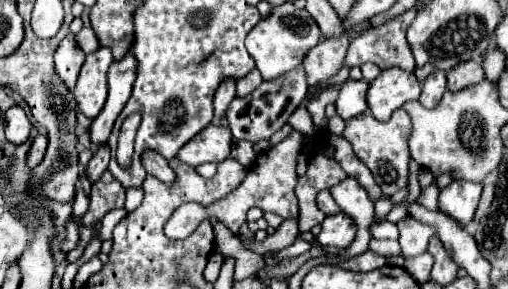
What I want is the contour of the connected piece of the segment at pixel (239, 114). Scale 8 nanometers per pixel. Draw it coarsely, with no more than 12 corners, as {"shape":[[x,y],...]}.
{"shape":[[303,63],[225,113],[233,137],[269,139],[307,95]]}

